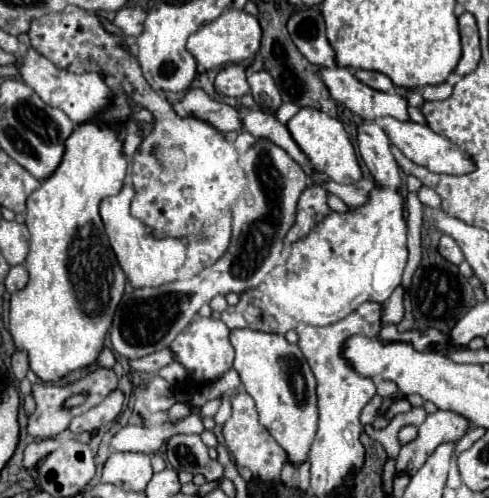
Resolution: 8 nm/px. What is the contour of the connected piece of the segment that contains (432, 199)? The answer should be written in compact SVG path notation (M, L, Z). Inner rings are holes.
M422 186L422 188L418 190L418 198L420 198L420 202L422 202L424 206L428 206L428 208L432 208L432 210L438 210L438 208L440 208L440 196L438 196L432 188L428 188L428 186Z

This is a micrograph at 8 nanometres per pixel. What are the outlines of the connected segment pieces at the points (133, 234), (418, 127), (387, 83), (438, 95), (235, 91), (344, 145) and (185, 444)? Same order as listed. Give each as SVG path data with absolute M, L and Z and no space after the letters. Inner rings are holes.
M124 184L118 194L108 196L100 202L100 216L104 220L110 246L116 252L118 264L134 288L168 284L176 278L180 266L186 260L186 246L178 238L152 238L152 228L148 228L142 220L130 214L132 198L134 198L134 186Z
M380 116L372 120L376 126L380 126L384 132L388 132L390 142L400 148L400 152L410 158L412 162L432 170L432 172L440 172L440 174L464 174L464 172L472 172L472 160L468 160L468 156L464 156L464 152L460 152L460 148L456 148L456 144L452 144L448 138L432 132L426 124L416 124L412 120L400 122L392 116Z
M356 70L356 78L364 84L368 84L370 88L376 88L380 92L390 92L394 88L392 80L382 74L382 72L370 72L370 70Z
M446 80L440 84L428 84L420 92L424 100L446 100L452 94L452 80Z
M230 64L230 66L222 68L220 74L216 76L216 90L220 96L232 96L232 98L240 98L240 96L248 94L250 88L246 82L244 66Z
M300 108L300 112L286 126L288 126L294 142L308 156L308 160L312 162L314 168L320 168L320 172L328 172L328 176L332 176L332 180L336 180L340 184L356 182L362 178L362 170L358 168L358 158L356 158L354 146L344 130L344 126L336 118L324 114L316 108Z
M198 434L172 436L166 458L172 464L172 468L190 472L194 476L202 474L208 482L222 482L222 478L224 478L222 464L208 456L208 448L200 440Z

